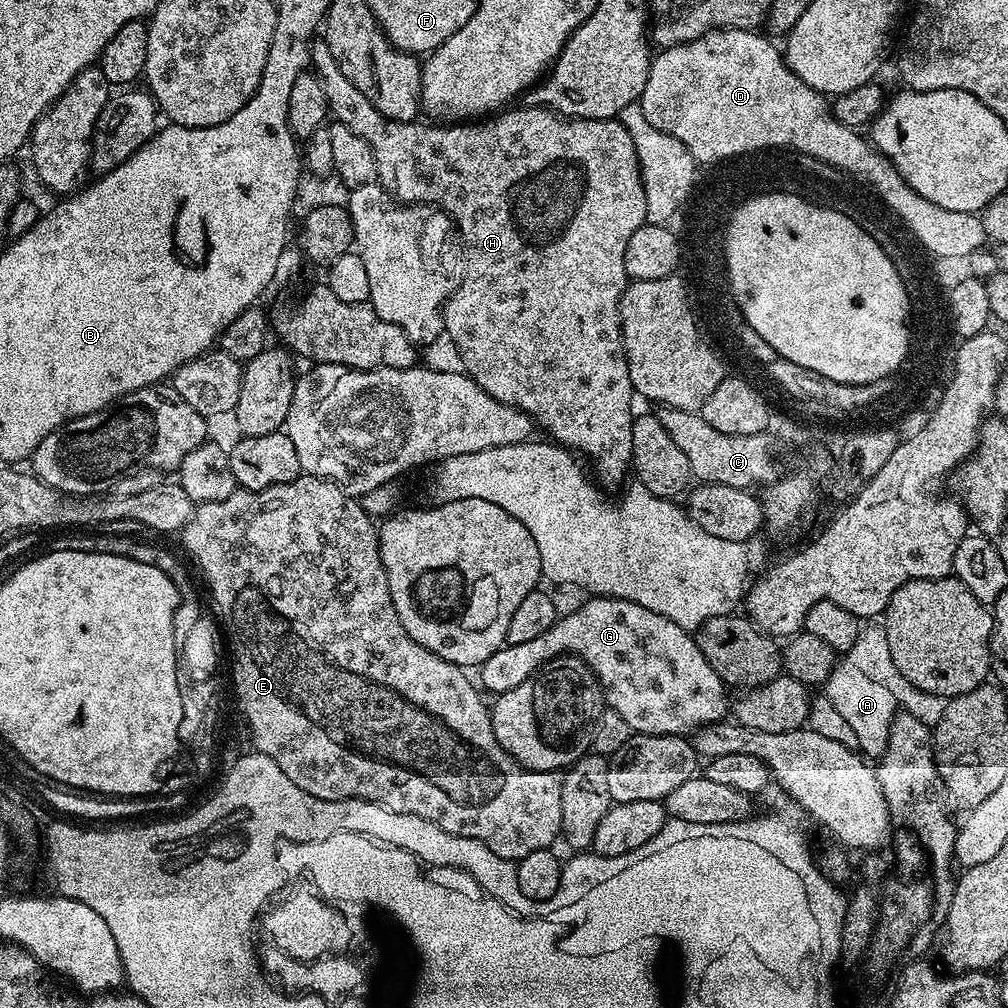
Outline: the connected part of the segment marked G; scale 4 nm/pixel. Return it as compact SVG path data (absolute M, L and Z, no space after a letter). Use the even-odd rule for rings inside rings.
M593 595L581 608L565 616L563 613L550 626L550 630L534 638L534 642L505 643L485 664L479 665L479 683L485 689L488 687L492 694L509 692L514 690L514 686L522 686L522 682L531 680L548 661L565 654L578 656L586 662L604 690L605 705L618 710L633 733L687 737L697 729L720 723L729 715L730 696L727 696L726 685L718 678L718 674L714 674L714 666L706 662L702 650L698 650L693 633L687 632L682 626L674 626L670 618L662 618L662 614L654 614L654 610L646 610L646 606L613 596Z

